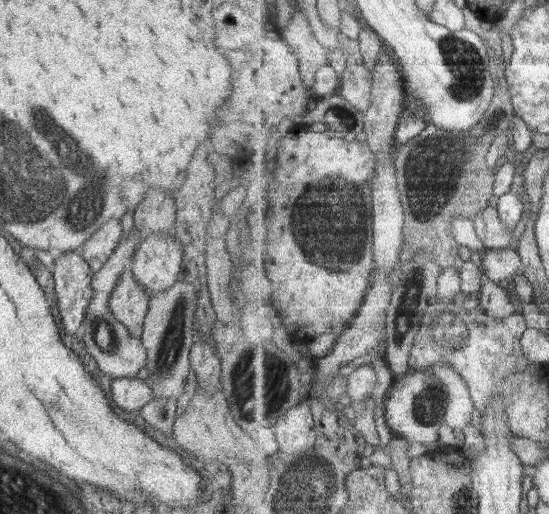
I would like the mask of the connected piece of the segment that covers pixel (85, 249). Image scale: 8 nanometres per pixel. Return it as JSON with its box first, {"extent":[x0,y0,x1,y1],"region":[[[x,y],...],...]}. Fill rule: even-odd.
{"extent":[82,219,122,272],"region":[[[121,219],[106,220],[82,245],[83,258],[93,272],[98,271],[119,244],[122,235]]]}

